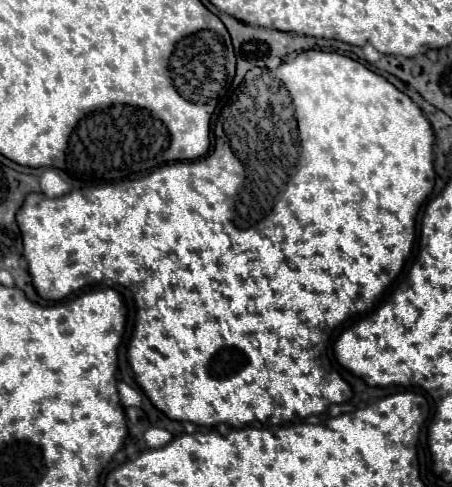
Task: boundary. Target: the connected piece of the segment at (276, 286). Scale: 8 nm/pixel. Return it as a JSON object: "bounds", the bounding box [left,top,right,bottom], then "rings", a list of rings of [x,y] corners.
{"bounds":[17,49,435,427],"rings":[[[316,49],[285,55],[277,69],[251,69],[227,105],[231,105],[231,109],[239,109],[239,113],[225,113],[223,107],[213,131],[215,149],[209,155],[194,161],[165,163],[141,179],[73,189],[57,199],[41,199],[41,193],[29,193],[25,197],[25,205],[17,213],[17,225],[21,229],[23,257],[27,261],[31,283],[37,295],[45,301],[61,301],[73,291],[81,291],[95,283],[121,285],[133,293],[137,315],[127,347],[127,359],[133,369],[135,383],[161,413],[169,419],[191,421],[195,425],[227,423],[243,427],[253,421],[263,425],[281,425],[295,417],[305,419],[309,415],[321,415],[329,405],[351,399],[351,387],[341,379],[337,369],[331,367],[333,361],[329,359],[327,345],[339,323],[355,313],[365,313],[375,305],[377,297],[393,283],[405,263],[405,257],[411,253],[415,239],[415,215],[435,183],[435,137],[421,109],[381,75],[369,71],[351,57]]]}

